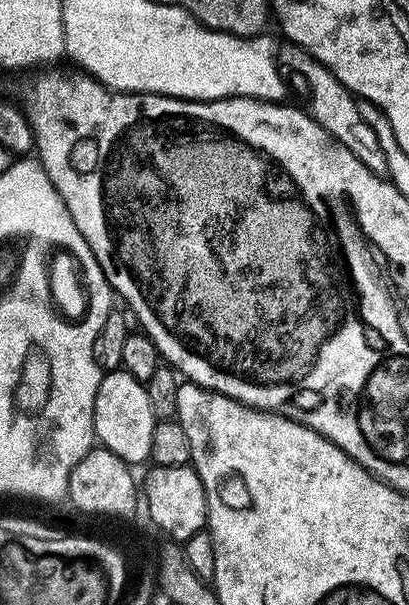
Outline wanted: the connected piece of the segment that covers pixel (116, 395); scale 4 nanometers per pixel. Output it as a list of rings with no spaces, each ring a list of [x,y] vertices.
[[[124,370],[106,372],[99,382],[93,407],[93,435],[100,447],[119,454],[130,466],[146,463],[151,454],[151,430],[154,426],[151,402],[147,399],[145,386]]]

